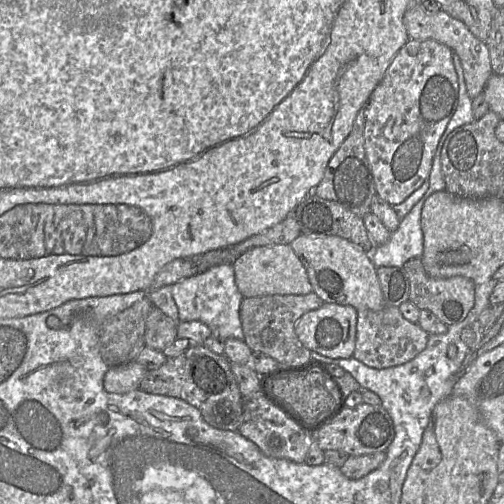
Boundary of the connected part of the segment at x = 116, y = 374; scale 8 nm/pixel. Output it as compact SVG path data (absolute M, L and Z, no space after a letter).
M136 361L109 367L103 378L104 389L110 393L126 393L139 389L148 370Z

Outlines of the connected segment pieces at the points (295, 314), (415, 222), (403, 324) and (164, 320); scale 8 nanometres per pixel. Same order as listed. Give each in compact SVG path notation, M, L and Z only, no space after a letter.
M314 292L304 295L266 295L243 298L240 306L240 320L244 342L256 352L262 352L275 359L280 366L299 367L311 358L311 351L298 339L295 322L306 312L317 309L324 301Z
M422 197L404 216L398 228L390 234L389 240L375 246L370 253L374 266L403 267L410 259L421 258L423 233L420 224L421 210L428 197Z
M398 307L381 310L357 309L356 340L353 357L368 367L383 369L415 358L427 345L429 334L418 323L407 320Z
M156 306L152 307L145 326L145 346L162 351L177 339L177 325Z

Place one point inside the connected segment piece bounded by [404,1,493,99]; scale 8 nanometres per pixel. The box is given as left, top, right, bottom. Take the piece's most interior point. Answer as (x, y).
(473, 53)

